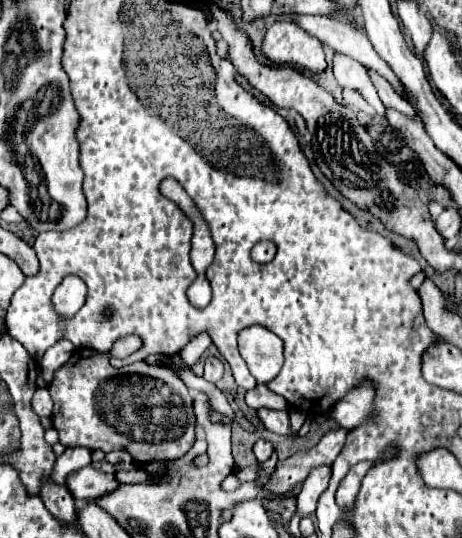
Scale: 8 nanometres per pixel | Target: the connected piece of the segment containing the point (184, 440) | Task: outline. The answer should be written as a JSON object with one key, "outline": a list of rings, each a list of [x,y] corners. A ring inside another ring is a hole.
{"outline":[[[80,348],[80,349],[77,349],[77,350],[76,350],[76,351],[73,351],[73,355],[71,355],[71,359],[69,359],[69,361],[67,361],[67,363],[65,363],[65,365],[61,365],[61,367],[59,367],[59,369],[57,369],[57,371],[55,371],[55,377],[53,377],[53,383],[51,383],[51,387],[49,387],[49,393],[51,393],[51,397],[52,397],[52,400],[53,400],[53,403],[55,403],[55,407],[53,407],[53,411],[52,411],[52,417],[53,417],[53,427],[55,427],[55,429],[57,429],[57,433],[59,433],[59,441],[61,441],[61,445],[65,445],[65,447],[87,447],[87,449],[91,449],[91,451],[95,451],[95,449],[101,449],[101,451],[105,451],[105,453],[109,453],[109,451],[113,451],[113,449],[115,449],[115,445],[111,445],[111,433],[115,433],[115,435],[123,435],[123,433],[127,433],[127,431],[125,431],[125,427],[129,427],[129,429],[131,429],[131,435],[129,435],[129,433],[127,433],[127,439],[125,439],[125,441],[121,441],[121,443],[123,443],[123,445],[121,445],[121,449],[125,449],[125,451],[127,451],[127,453],[129,453],[129,455],[131,455],[131,457],[133,457],[133,459],[135,459],[135,461],[137,461],[137,463],[149,463],[149,461],[153,461],[153,459],[181,459],[181,457],[183,457],[183,455],[185,455],[185,453],[187,453],[187,451],[189,451],[189,449],[191,449],[191,445],[193,445],[193,441],[195,441],[195,425],[193,425],[193,423],[195,423],[195,419],[193,419],[193,407],[191,407],[191,405],[193,405],[193,403],[191,403],[191,399],[193,399],[193,397],[191,397],[191,393],[189,393],[189,389],[187,389],[187,385],[185,385],[185,383],[183,383],[183,381],[181,381],[181,377],[179,377],[179,375],[177,375],[177,373],[175,373],[175,371],[173,371],[173,369],[167,369],[167,365],[147,365],[147,363],[145,363],[145,361],[137,361],[137,363],[131,363],[131,365],[127,365],[127,367],[123,367],[123,369],[115,369],[115,367],[111,367],[111,365],[109,365],[109,355],[107,355],[107,353],[99,353],[99,351],[93,351],[93,349],[90,349],[90,348]],[[81,369],[85,369],[85,371],[89,371],[89,373],[85,373],[85,377],[81,377]],[[171,385],[173,385],[173,387],[179,387],[179,393],[177,393],[177,395],[175,395],[175,393],[173,393],[173,391],[157,391],[157,387],[171,387]]]}

